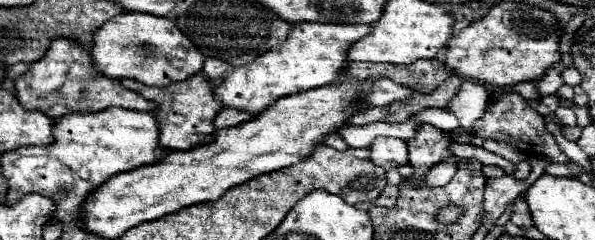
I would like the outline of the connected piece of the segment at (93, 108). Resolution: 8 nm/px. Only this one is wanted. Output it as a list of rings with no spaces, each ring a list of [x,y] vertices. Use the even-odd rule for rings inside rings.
[[[59,37],[51,43],[45,57],[37,63],[31,63],[29,71],[23,73],[17,81],[17,99],[29,111],[43,111],[51,119],[59,119],[69,113],[97,113],[107,107],[123,107],[135,111],[155,111],[153,101],[143,99],[139,93],[125,89],[117,79],[109,79],[93,67],[91,55],[87,49],[81,49],[73,39]]]

